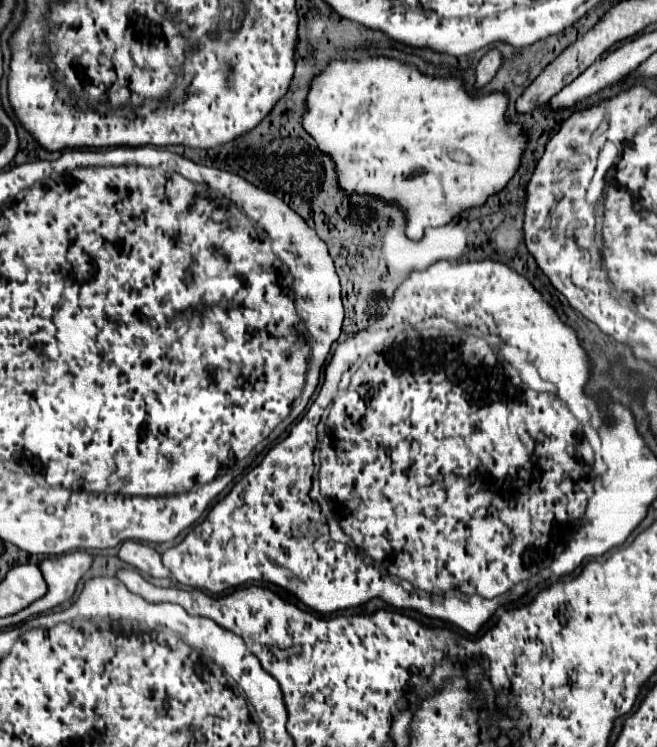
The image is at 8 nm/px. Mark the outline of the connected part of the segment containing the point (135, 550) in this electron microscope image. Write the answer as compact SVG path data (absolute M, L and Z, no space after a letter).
M124 541L120 547L120 559L150 577L170 577L170 571L162 565L160 553L140 541Z

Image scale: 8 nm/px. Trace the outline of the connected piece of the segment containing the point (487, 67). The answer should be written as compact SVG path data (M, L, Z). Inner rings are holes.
M490 49L480 59L480 63L476 65L476 83L474 83L474 89L482 89L484 85L488 85L492 81L492 77L496 75L500 63L502 63L502 57L500 57L498 49Z

